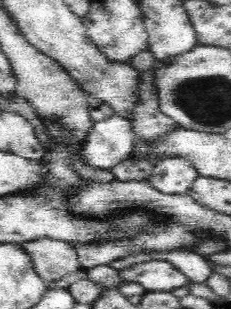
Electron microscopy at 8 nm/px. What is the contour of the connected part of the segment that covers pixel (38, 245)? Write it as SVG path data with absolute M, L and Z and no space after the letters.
M44 236L18 244L44 283L56 283L83 269L76 252L64 240Z

